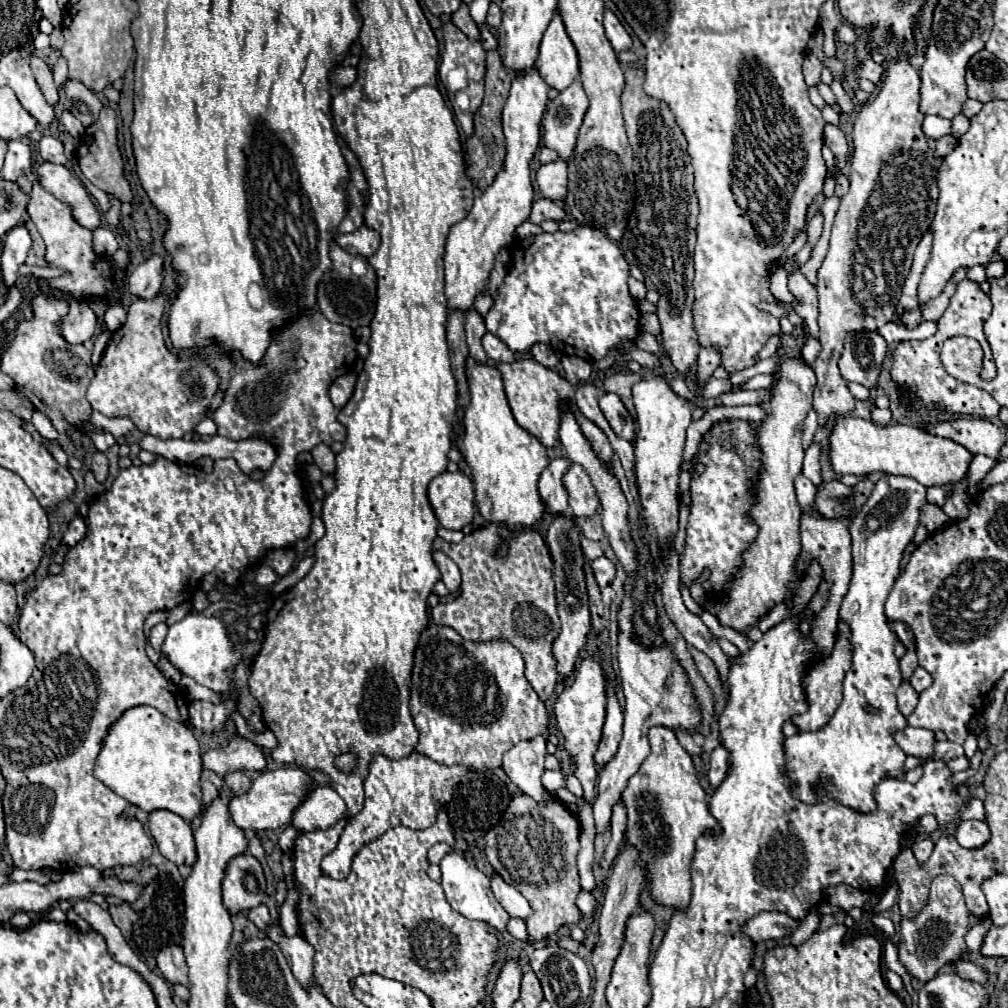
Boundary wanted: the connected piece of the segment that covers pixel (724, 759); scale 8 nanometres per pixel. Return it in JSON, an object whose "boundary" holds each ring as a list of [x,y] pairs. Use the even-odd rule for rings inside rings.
{"boundary":[[[717,746],[713,752],[711,752],[711,760],[709,760],[709,784],[713,788],[717,788],[723,778],[727,776],[727,768],[729,768],[729,754],[725,752],[723,746]]]}

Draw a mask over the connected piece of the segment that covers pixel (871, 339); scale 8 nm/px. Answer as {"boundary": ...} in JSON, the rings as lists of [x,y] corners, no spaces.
{"boundary":[[[877,330],[849,332],[845,336],[845,348],[839,358],[841,376],[847,382],[859,382],[865,388],[873,388],[881,372],[885,350],[887,342]]]}

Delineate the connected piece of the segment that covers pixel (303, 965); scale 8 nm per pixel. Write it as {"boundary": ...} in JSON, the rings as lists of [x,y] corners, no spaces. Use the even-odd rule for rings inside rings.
{"boundary":[[[279,920],[269,926],[267,938],[281,948],[297,980],[309,986],[313,982],[313,946],[307,940],[303,940],[303,936],[285,936]]]}

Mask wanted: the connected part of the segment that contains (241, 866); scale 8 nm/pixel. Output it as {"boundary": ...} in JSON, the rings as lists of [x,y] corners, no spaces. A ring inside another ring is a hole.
{"boundary":[[[251,854],[231,858],[223,876],[223,904],[231,914],[255,908],[265,898],[265,876],[261,864]]]}

